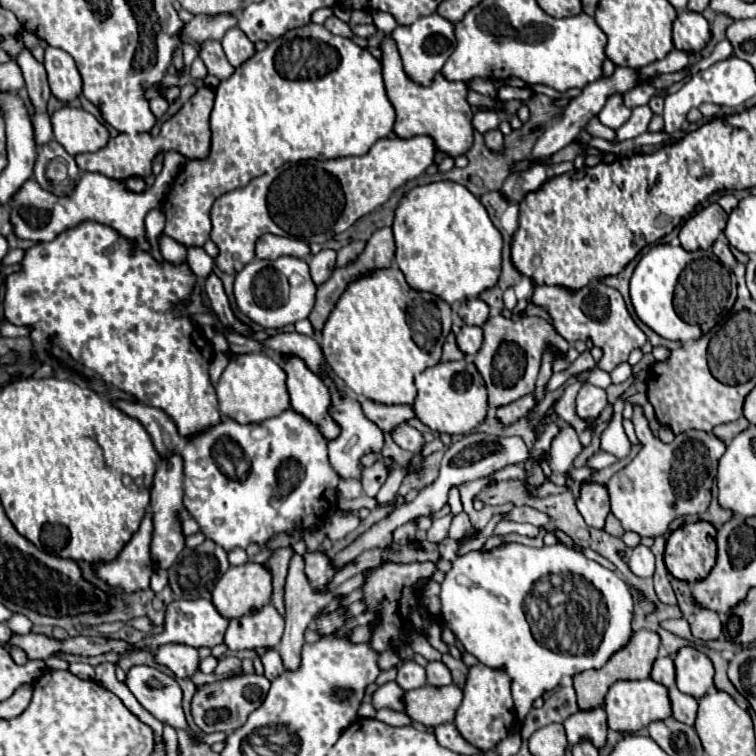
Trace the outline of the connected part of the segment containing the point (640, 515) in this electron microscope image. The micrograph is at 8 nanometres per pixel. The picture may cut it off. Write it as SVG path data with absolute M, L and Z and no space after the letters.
M634 406L632 424L636 428L636 436L642 442L642 450L624 470L614 474L608 482L612 514L622 522L624 530L656 538L668 532L668 526L674 518L680 518L684 514L700 514L708 508L712 498L710 488L726 444L714 434L700 430L684 432L676 436L672 444L664 444L652 436L642 406Z

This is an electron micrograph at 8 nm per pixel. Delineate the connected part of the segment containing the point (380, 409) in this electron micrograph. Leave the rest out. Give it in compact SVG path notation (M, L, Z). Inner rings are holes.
M362 398L362 410L366 414L368 420L376 422L384 432L392 434L392 430L408 420L412 420L416 414L412 410L412 406L386 406L386 404L376 404L372 400Z

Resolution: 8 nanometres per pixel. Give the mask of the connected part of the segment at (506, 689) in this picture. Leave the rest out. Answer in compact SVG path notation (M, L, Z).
M484 664L472 666L468 672L466 688L464 688L464 700L456 712L456 728L462 734L462 738L476 746L480 752L488 752L496 748L500 740L504 740L516 722L516 710L512 704L512 692L510 692L510 676L504 670L492 670Z

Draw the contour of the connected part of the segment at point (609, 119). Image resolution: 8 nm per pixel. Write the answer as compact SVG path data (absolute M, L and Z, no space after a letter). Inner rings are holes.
M620 94L620 96L608 96L602 112L598 114L598 120L600 120L604 126L610 126L612 130L620 128L628 118L630 118L630 108L624 106L622 94Z

